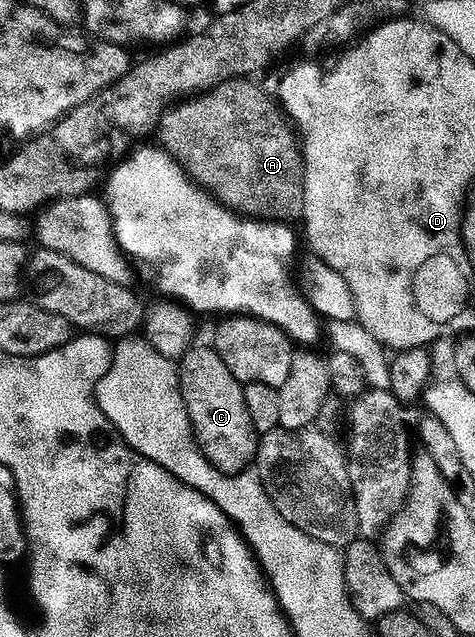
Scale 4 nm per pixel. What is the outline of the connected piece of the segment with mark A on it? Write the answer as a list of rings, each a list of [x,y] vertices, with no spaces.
[[[252,80],[220,82],[217,86],[211,86],[209,90],[199,93],[197,96],[191,96],[169,107],[166,113],[163,114],[162,119],[158,121],[156,138],[159,138],[157,141],[160,143],[161,149],[167,150],[181,164],[186,175],[193,182],[197,182],[206,194],[217,199],[227,210],[233,210],[239,216],[245,216],[255,220],[273,220],[290,224],[293,223],[293,218],[294,221],[301,219],[302,209],[304,208],[304,184],[302,183],[302,151],[300,149],[300,142],[296,137],[295,131],[292,129],[291,123],[288,121],[287,115],[280,109],[279,103],[271,95],[270,99],[256,83],[248,81]]]

